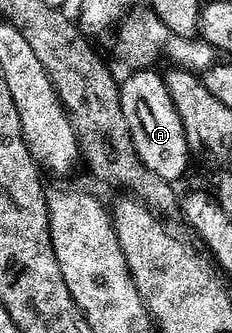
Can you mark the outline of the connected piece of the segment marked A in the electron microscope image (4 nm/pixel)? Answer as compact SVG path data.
M137 71L129 82L121 85L121 106L127 115L127 127L131 127L131 139L139 159L159 179L178 183L189 169L189 145L191 138L185 132L185 123L165 86L165 78L157 71Z

